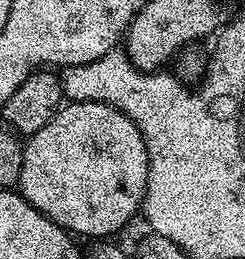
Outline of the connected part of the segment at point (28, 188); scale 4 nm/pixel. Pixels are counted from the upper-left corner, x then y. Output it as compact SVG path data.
M67 102L59 107L53 117L48 121L48 125L44 125L36 134L29 136L25 140L22 148L22 164L20 165L20 177L18 178L16 187L24 198L31 203L36 209L40 209L40 213L44 213L44 217L48 217L52 221L56 221L56 225L60 225L68 232L75 236L87 235L87 240L102 241L107 237L114 237L121 227L126 227L130 223L133 215L137 216L142 209L142 198L146 192L148 185L148 149L144 145L144 137L140 133L140 129L136 129L136 125L128 118L120 109L116 109L107 103L76 103Z

